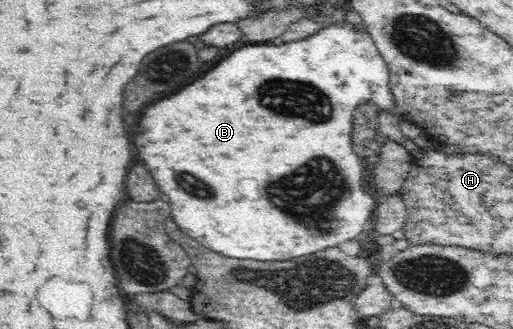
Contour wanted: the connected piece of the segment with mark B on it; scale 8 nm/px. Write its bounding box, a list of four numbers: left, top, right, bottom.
[134,20,400,262]

